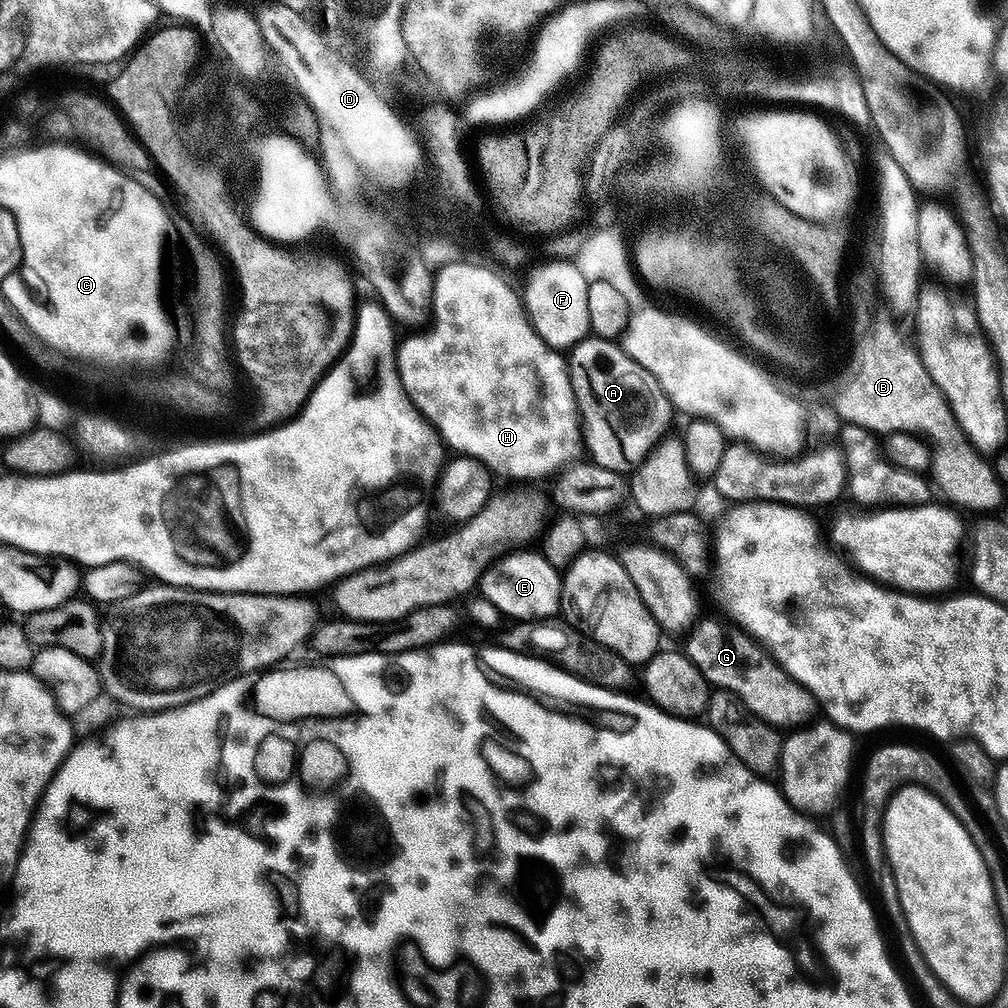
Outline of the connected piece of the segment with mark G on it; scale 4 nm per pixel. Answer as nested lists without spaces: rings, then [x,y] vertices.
[[[707,618],[701,619],[687,637],[686,654],[694,666],[702,670],[709,685],[713,689],[737,696],[755,716],[762,718],[762,722],[771,728],[795,730],[813,723],[818,716],[814,694],[785,674],[777,660],[772,659],[751,636],[724,624]]]

